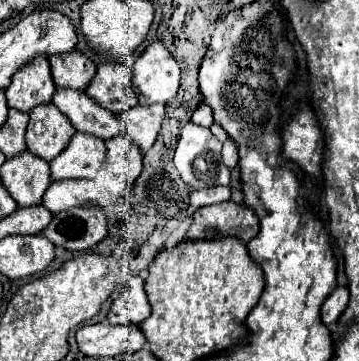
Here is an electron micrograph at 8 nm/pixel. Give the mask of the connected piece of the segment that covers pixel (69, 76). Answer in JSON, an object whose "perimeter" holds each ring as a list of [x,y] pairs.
{"perimeter":[[[79,51],[63,53],[63,55],[51,55],[51,75],[59,89],[75,89],[85,91],[95,75],[95,63],[81,55]]]}

